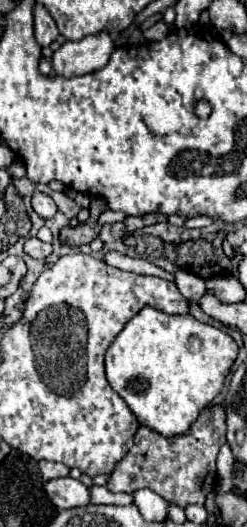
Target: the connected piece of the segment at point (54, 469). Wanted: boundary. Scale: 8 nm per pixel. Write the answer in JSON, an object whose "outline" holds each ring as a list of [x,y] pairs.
{"outline":[[[40,460],[38,462],[42,478],[44,480],[52,480],[52,478],[60,478],[60,476],[68,476],[68,466],[60,464],[60,462],[48,462],[48,460]]]}

